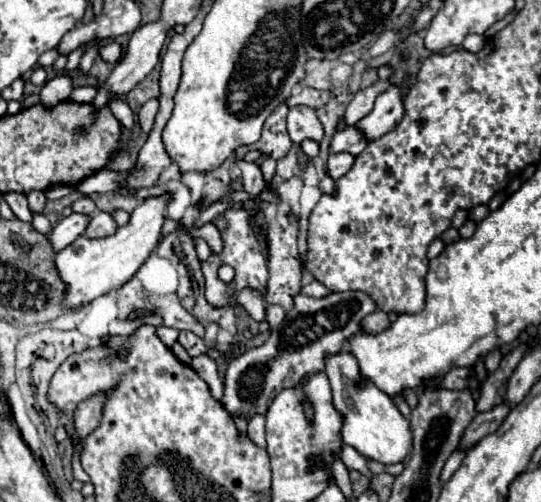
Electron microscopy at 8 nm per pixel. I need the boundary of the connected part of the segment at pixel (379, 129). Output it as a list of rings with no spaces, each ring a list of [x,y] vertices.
[[[391,86],[387,92],[379,94],[375,100],[375,106],[371,114],[367,114],[363,120],[355,124],[355,130],[363,134],[367,142],[377,140],[379,136],[387,134],[399,120],[403,118],[403,96],[397,86]]]

